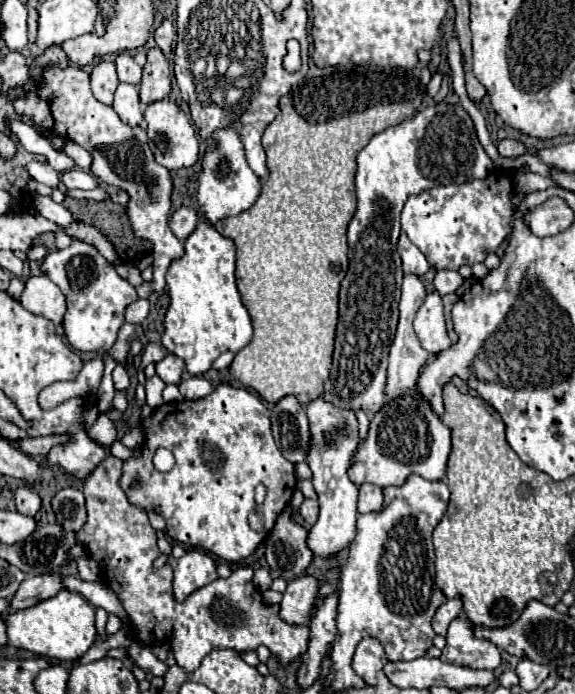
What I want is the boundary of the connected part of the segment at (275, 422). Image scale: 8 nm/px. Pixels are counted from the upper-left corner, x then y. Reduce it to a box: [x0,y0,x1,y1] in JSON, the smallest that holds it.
[270,396,310,464]

